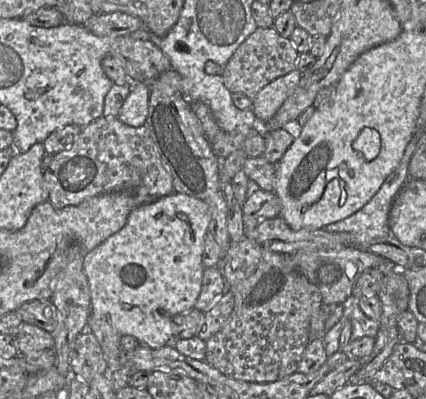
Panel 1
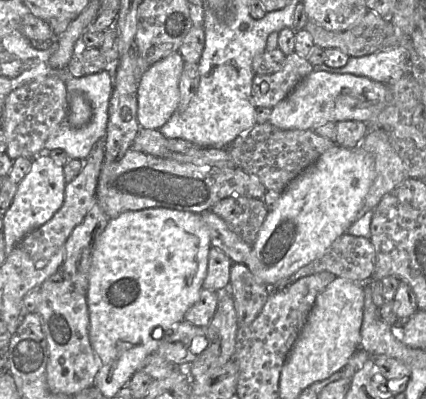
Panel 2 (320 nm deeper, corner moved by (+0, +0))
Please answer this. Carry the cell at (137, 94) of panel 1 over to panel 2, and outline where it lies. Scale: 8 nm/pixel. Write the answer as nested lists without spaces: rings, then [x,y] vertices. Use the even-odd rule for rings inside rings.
[[[175,52],[142,75],[137,88],[137,119],[142,129],[159,130],[177,110],[184,63],[182,55]]]

